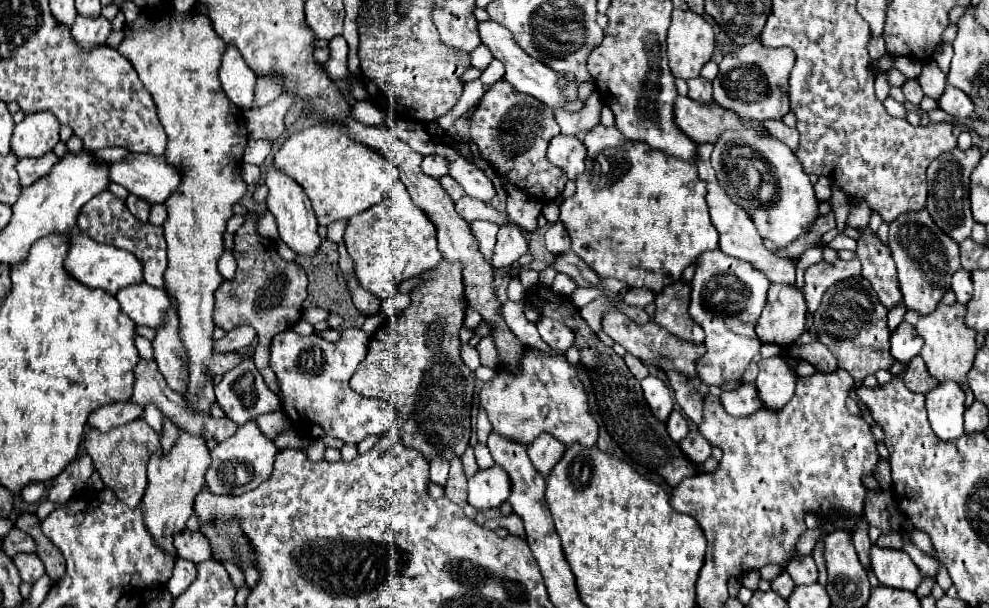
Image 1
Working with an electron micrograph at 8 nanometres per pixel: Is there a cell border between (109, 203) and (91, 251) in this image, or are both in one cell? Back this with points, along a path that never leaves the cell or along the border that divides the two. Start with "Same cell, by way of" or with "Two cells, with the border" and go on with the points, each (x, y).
Two cells, with the border (75, 232), (87, 234), (95, 242), (122, 248), (135, 254), (139, 260), (143, 261), (145, 282)

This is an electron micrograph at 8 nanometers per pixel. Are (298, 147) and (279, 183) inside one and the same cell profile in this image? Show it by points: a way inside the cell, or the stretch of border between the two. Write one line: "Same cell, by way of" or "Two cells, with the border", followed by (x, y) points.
Two cells, with the border (273, 163), (278, 166), (278, 169), (283, 169), (284, 173), (294, 178), (295, 182), (298, 182), (304, 188), (309, 200), (311, 200), (318, 225)

